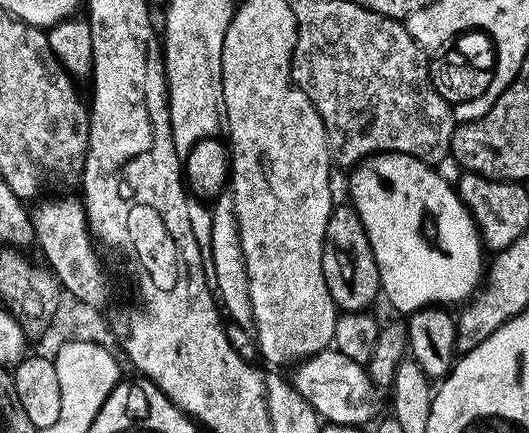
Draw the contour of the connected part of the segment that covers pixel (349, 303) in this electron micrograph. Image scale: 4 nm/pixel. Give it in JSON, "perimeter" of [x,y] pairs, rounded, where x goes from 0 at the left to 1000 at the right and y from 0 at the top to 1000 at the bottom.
{"perimeter":[[[664,476],[637,478],[624,503],[612,561],[612,630],[616,661],[624,661],[624,679],[645,723],[694,723],[701,702],[720,691],[718,617],[707,596],[692,522]]]}

